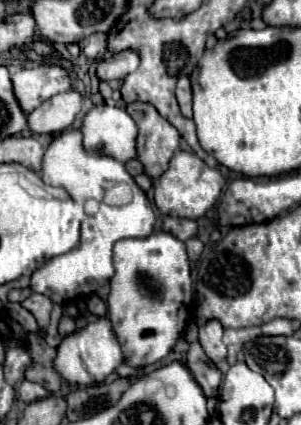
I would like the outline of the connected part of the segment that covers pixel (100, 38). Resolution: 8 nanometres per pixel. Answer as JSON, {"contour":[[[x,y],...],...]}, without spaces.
{"contour":[[[93,33],[93,37],[87,37],[85,41],[85,47],[83,47],[83,53],[87,59],[103,59],[107,51],[107,35],[103,33]]]}

